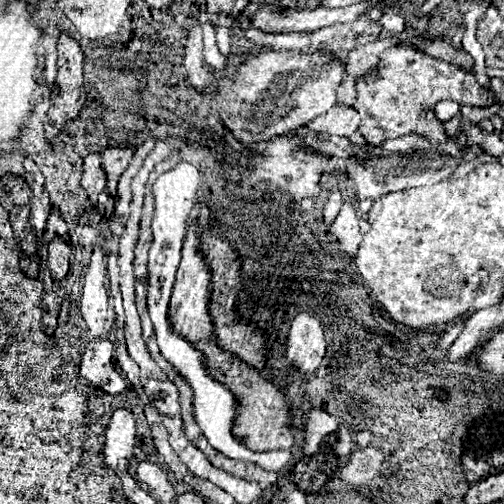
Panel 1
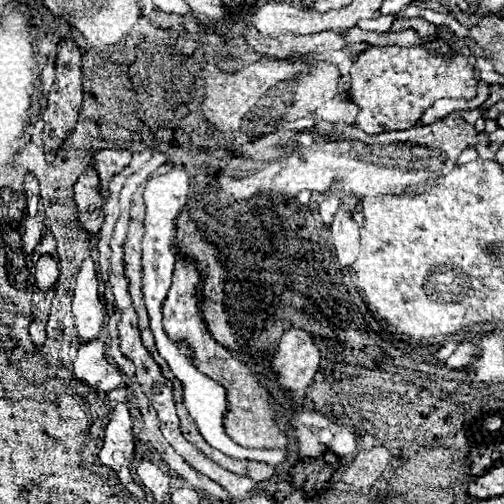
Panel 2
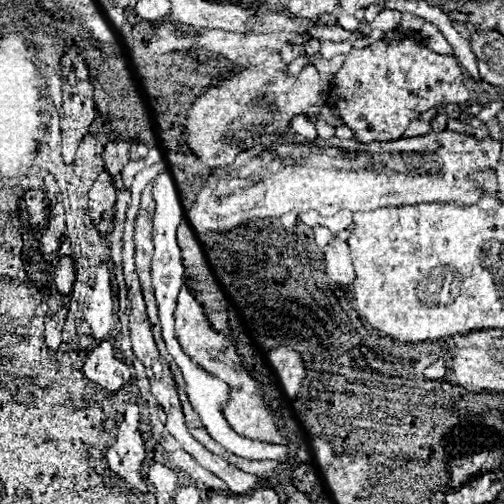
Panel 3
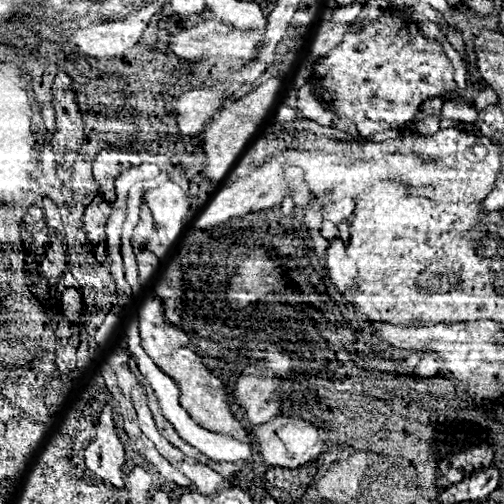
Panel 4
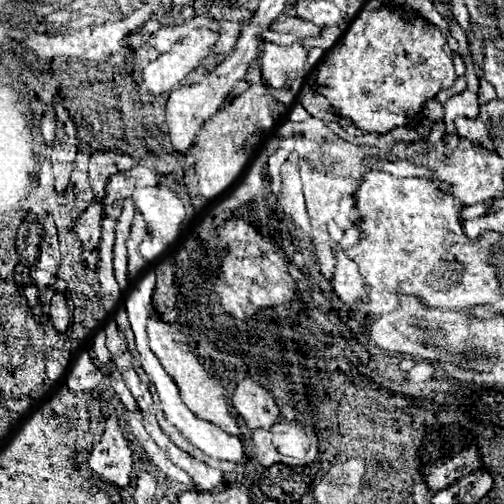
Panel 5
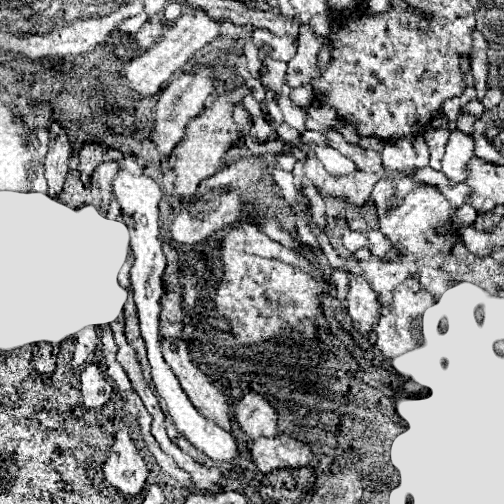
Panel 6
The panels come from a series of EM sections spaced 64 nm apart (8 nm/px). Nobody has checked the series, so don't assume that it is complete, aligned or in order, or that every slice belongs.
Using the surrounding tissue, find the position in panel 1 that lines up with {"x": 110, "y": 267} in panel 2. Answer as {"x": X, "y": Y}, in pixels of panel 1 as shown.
{"x": 117, "y": 268}

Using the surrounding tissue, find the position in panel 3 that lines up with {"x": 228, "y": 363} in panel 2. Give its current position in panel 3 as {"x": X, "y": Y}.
{"x": 239, "y": 358}

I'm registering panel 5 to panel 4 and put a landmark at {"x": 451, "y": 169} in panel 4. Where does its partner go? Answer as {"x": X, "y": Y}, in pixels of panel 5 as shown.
{"x": 451, "y": 167}

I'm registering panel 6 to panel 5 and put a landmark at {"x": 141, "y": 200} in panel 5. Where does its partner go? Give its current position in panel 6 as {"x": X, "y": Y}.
{"x": 131, "y": 191}

